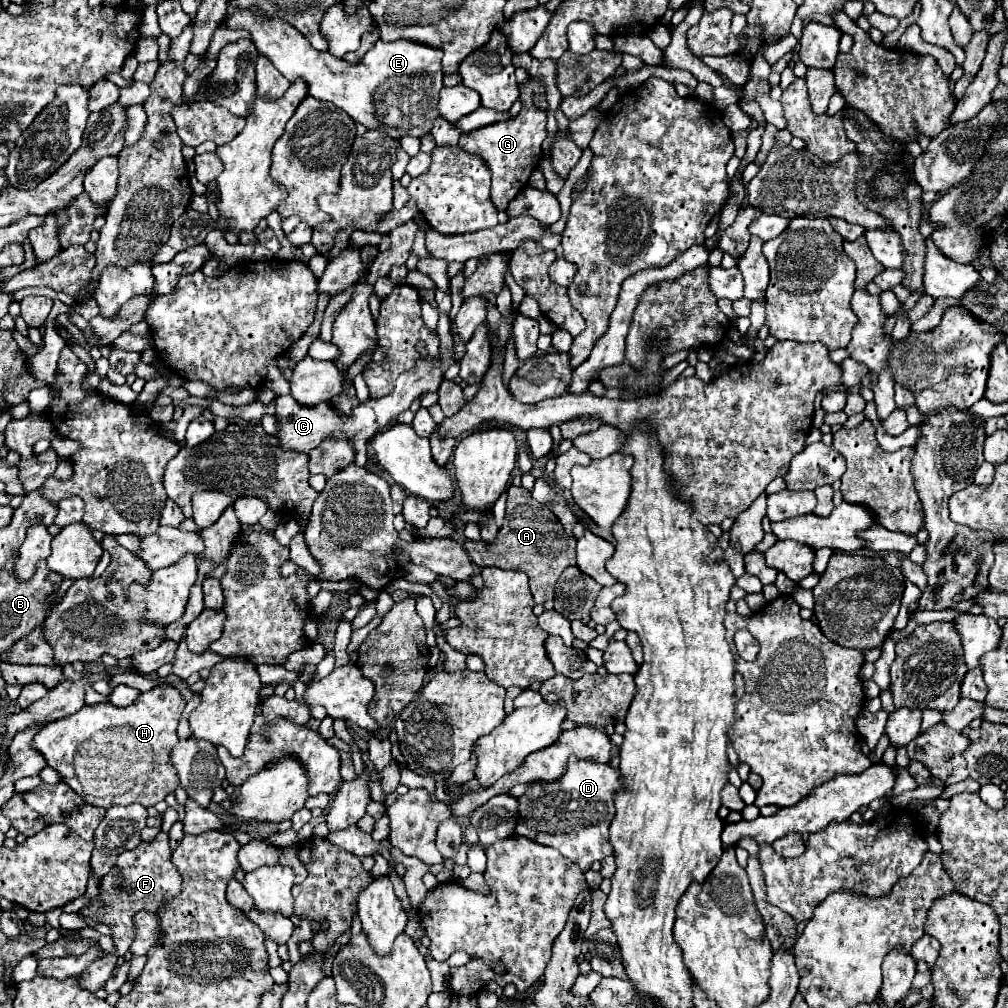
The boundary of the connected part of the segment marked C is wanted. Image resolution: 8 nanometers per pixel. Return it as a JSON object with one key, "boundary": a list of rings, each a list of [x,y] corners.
{"boundary":[[[421,360],[411,372],[403,372],[397,378],[397,386],[391,394],[383,398],[369,398],[367,402],[361,402],[357,408],[353,408],[351,414],[345,414],[337,408],[333,408],[331,402],[319,402],[317,406],[303,406],[293,396],[277,396],[277,422],[279,422],[279,440],[283,448],[295,448],[297,452],[309,452],[323,440],[347,440],[351,442],[355,450],[355,464],[367,466],[367,452],[365,444],[367,440],[377,432],[387,428],[401,412],[405,412],[415,398],[419,398],[423,392],[437,392],[439,384],[443,380],[443,372],[439,366],[439,360],[429,362]]]}

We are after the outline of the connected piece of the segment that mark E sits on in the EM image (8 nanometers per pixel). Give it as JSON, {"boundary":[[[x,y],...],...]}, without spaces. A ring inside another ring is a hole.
{"boundary":[[[253,6],[235,8],[235,12],[225,18],[225,28],[247,30],[259,54],[269,58],[289,82],[303,80],[313,98],[335,104],[367,130],[381,130],[391,138],[421,138],[433,128],[439,116],[437,104],[439,90],[443,88],[443,74],[439,68],[441,52],[411,44],[411,40],[379,40],[357,64],[349,64],[345,60],[335,60],[329,52],[315,50],[303,34],[291,28],[291,24],[263,16]]]}

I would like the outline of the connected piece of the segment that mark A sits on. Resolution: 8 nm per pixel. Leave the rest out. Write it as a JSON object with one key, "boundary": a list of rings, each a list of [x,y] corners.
{"boundary":[[[509,486],[507,488],[507,516],[505,524],[499,530],[499,536],[493,544],[487,546],[487,542],[479,540],[465,540],[465,550],[471,556],[473,564],[485,568],[485,566],[497,566],[505,570],[521,570],[529,576],[529,586],[533,592],[533,598],[537,604],[543,604],[547,600],[553,600],[555,582],[559,580],[561,572],[575,564],[575,544],[577,540],[567,536],[563,532],[563,526],[559,524],[559,518],[545,508],[545,504],[539,504],[533,500],[531,492],[525,488]]]}

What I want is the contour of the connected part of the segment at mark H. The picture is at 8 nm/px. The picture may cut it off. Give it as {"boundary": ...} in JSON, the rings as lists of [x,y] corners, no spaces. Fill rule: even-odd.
{"boundary":[[[157,686],[149,692],[143,692],[127,708],[117,708],[109,702],[83,706],[79,712],[47,724],[47,728],[43,728],[39,736],[35,736],[35,748],[43,752],[43,756],[47,758],[47,764],[63,776],[65,784],[69,784],[77,794],[85,792],[83,796],[85,802],[93,806],[101,806],[105,810],[111,806],[129,806],[135,802],[149,808],[165,800],[179,786],[175,768],[171,768],[169,752],[179,742],[177,722],[183,708],[185,708],[185,698],[177,688]]]}

